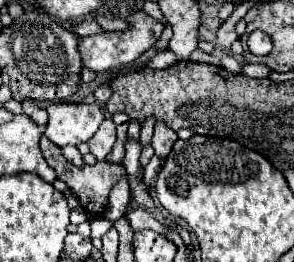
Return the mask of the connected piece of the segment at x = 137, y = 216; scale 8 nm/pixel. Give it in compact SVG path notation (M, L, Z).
M138 208L138 210L130 212L130 214L128 214L128 220L130 220L130 225L134 232L147 229L163 235L173 232L168 227L160 224L157 220L154 220L152 214L148 214L144 208Z

